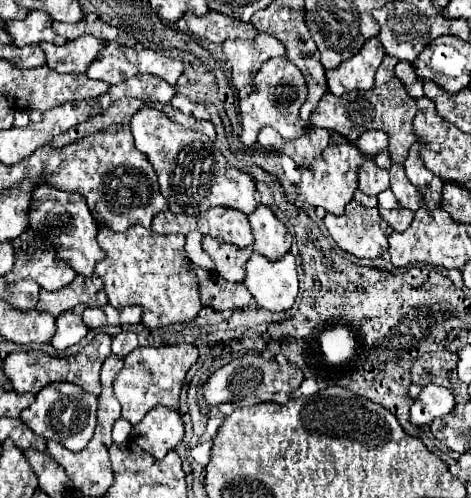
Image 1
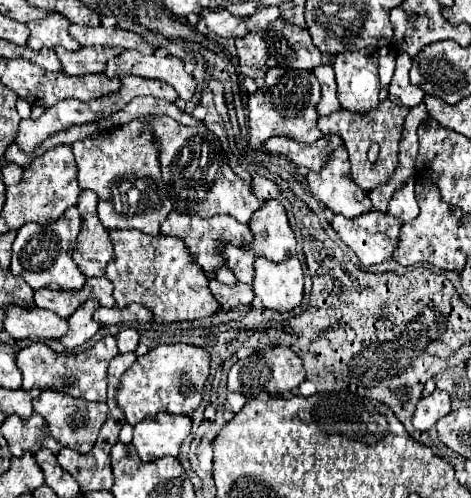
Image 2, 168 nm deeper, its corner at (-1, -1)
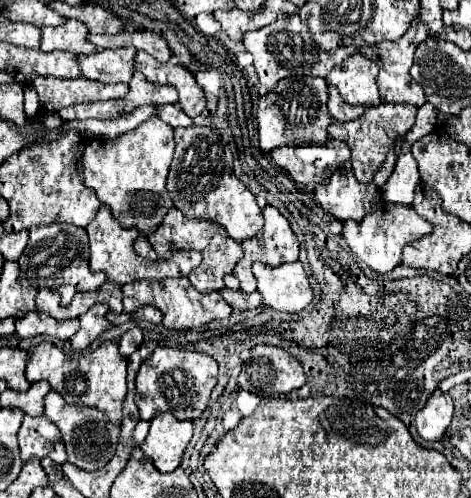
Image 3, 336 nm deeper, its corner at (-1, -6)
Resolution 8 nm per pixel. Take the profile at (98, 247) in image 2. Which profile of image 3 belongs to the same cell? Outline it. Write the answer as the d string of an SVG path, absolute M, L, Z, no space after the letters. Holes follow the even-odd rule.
M101 205L97 215L89 221L89 225L85 227L89 233L89 249L91 249L91 257L89 257L89 269L95 271L103 271L107 273L107 281L111 283L131 283L135 279L163 279L163 277L181 277L181 275L189 275L189 271L193 269L193 259L163 259L163 261L149 261L149 259L141 259L135 251L133 251L133 239L137 239L137 231L133 229L123 229L121 225L117 225L117 221L111 217L109 207Z

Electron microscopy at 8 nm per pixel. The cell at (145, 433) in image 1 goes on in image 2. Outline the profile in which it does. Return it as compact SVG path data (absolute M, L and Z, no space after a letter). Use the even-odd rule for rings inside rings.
M155 414L135 426L133 446L141 462L153 462L163 456L177 456L183 440L191 432L191 418L179 414Z

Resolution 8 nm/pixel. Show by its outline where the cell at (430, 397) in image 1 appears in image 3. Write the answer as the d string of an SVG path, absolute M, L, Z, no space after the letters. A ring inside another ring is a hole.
M435 391L425 407L417 413L415 425L425 441L439 441L453 417L453 401L447 393Z

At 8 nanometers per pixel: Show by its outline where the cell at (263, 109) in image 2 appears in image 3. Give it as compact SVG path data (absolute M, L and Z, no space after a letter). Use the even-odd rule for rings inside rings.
M287 77L277 83L277 87L269 93L265 93L259 99L257 113L255 113L257 125L259 125L259 137L267 137L267 151L279 145L323 145L329 141L327 127L333 121L327 113L327 83L321 77Z

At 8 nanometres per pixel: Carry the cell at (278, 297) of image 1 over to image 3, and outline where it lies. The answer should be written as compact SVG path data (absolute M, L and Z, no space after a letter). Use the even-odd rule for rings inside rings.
M299 261L279 267L253 263L253 275L263 303L275 311L299 313L313 301L311 285Z

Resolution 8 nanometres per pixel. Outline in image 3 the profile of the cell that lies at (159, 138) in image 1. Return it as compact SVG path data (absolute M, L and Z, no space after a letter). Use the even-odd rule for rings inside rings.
M193 125L189 129L175 129L175 155L167 175L167 191L175 207L189 219L211 219L239 243L257 235L263 227L263 215L255 195L233 173L231 145L219 141L215 133L211 137L209 127ZM203 137L211 139L211 143L201 145Z

